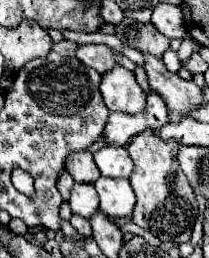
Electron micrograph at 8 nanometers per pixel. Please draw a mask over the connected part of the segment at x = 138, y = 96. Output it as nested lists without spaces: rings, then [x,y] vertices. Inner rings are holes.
[[[114,66],[110,72],[102,74],[100,92],[110,110],[138,114],[146,104],[146,92],[140,88],[134,74],[122,66]]]

